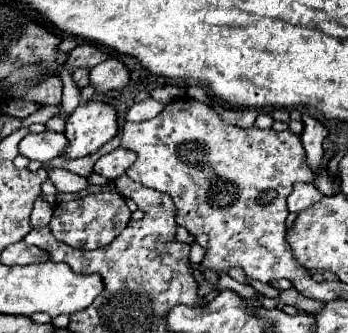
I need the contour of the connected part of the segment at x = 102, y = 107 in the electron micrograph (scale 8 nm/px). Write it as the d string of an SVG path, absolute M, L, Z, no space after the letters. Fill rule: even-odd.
M101 100L81 104L73 114L67 116L65 136L69 146L67 158L79 158L97 152L103 144L113 140L117 134L117 110Z

